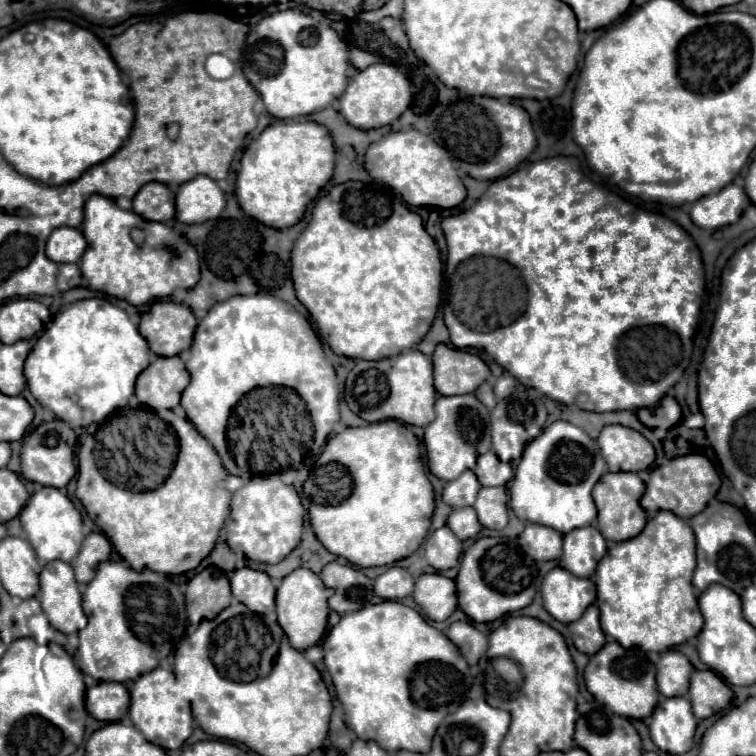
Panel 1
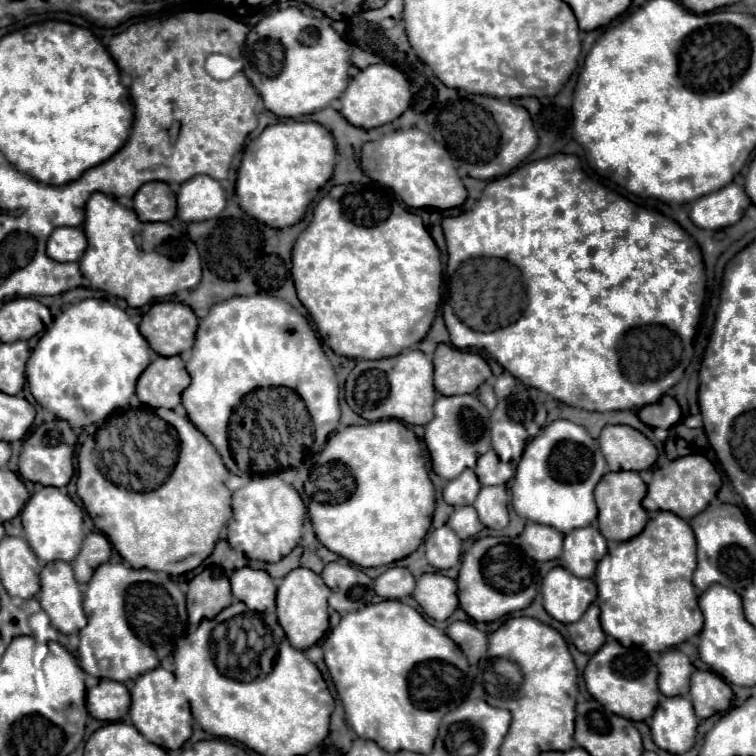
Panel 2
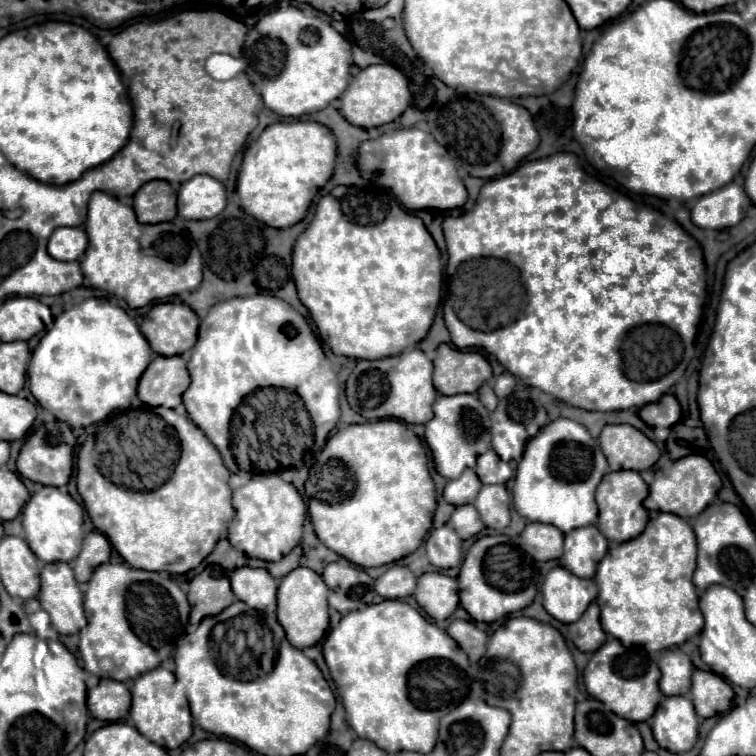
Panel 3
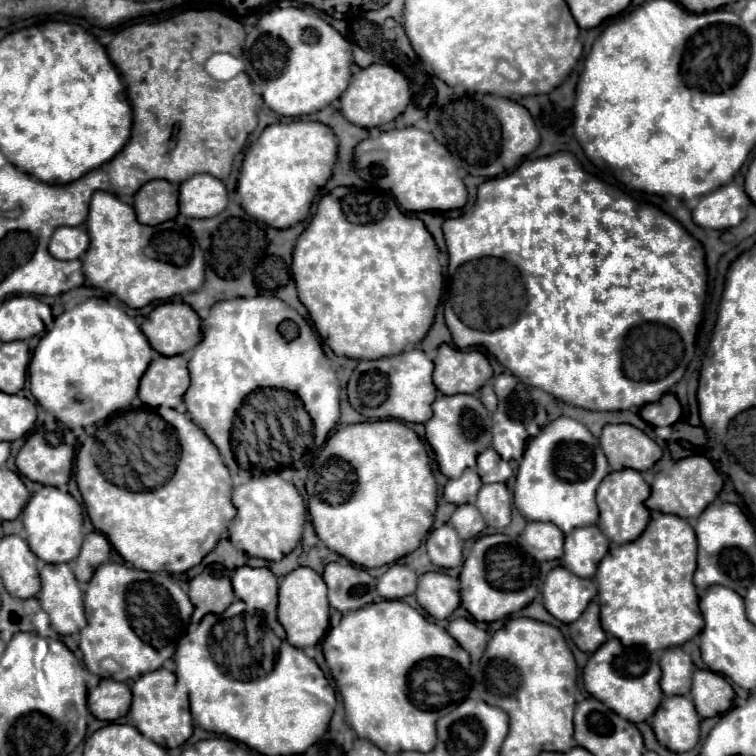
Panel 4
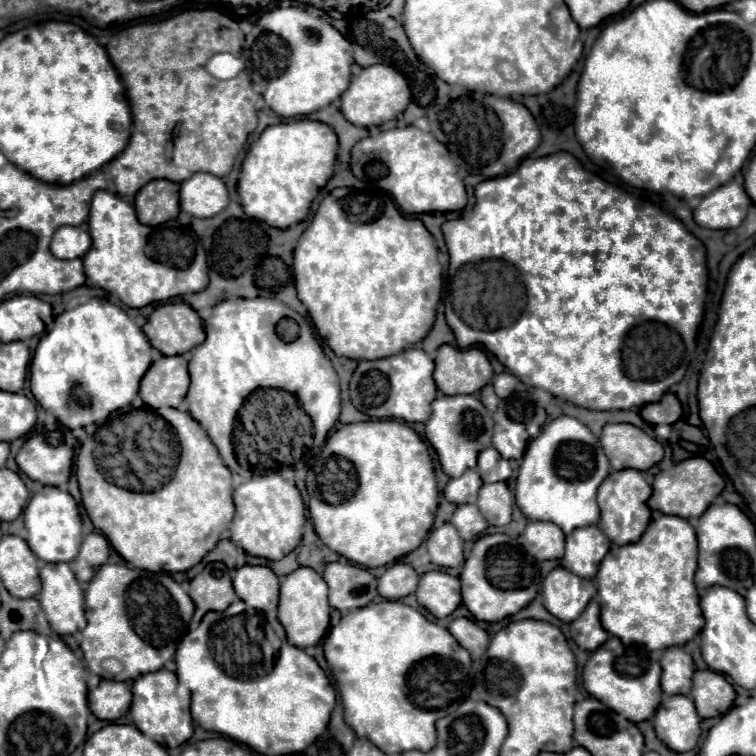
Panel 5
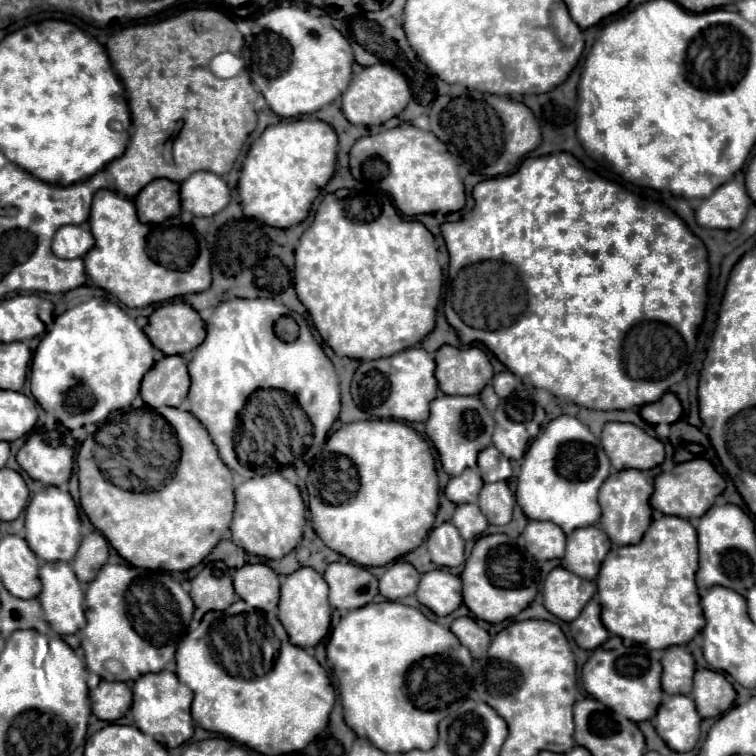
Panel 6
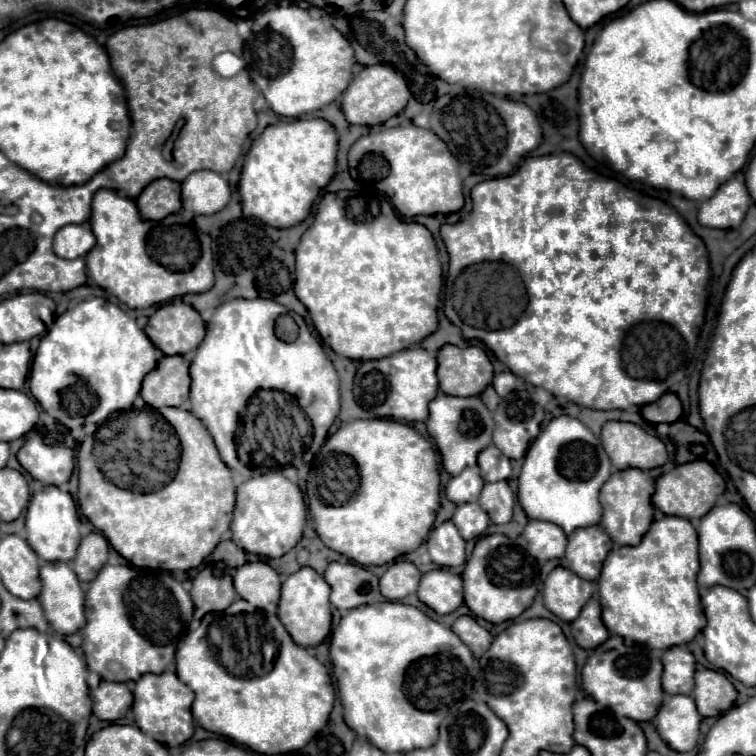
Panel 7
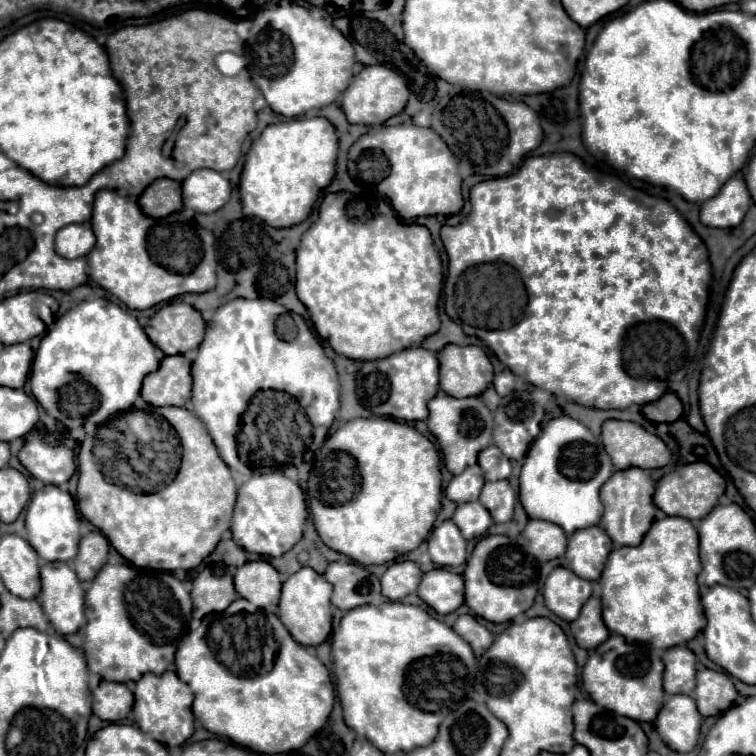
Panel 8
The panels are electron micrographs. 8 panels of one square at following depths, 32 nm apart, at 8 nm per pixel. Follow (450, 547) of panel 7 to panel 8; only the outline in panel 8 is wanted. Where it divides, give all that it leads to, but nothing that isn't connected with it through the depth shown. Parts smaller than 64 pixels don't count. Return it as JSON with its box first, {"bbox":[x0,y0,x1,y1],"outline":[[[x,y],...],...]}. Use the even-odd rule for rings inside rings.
{"bbox":[428,520,466,566],"outline":[[[452,520],[442,522],[428,538],[428,552],[438,566],[460,566],[466,562],[466,540]]]}

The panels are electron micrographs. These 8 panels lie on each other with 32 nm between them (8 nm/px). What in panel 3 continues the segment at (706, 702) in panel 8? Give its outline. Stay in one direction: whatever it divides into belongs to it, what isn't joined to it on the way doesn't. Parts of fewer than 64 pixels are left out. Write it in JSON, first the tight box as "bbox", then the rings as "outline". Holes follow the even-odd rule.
{"bbox":[690,670,734,718],"outline":[[[696,670],[692,674],[690,700],[694,702],[696,714],[700,718],[710,718],[730,710],[732,698],[734,698],[734,690],[722,676],[710,670]]]}

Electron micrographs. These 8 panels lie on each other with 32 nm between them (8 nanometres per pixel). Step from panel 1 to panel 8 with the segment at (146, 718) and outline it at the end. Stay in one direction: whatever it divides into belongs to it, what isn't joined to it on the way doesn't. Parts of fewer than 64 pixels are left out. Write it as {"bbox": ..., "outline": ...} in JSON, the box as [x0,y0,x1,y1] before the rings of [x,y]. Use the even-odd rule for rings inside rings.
{"bbox":[134,671,194,746],"outline":[[[166,671],[162,676],[144,674],[134,690],[134,720],[154,740],[166,746],[180,746],[194,734],[193,700],[190,686],[178,678],[176,671]]]}

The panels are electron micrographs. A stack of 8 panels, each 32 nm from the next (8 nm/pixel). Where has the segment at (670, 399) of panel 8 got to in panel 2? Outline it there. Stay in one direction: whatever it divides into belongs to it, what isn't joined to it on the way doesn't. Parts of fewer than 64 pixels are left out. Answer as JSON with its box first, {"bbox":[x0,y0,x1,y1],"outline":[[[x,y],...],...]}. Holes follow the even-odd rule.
{"bbox":[638,396,680,428],"outline":[[[672,396],[660,398],[656,404],[648,404],[648,408],[640,408],[638,416],[644,424],[652,428],[670,428],[680,420],[680,406]]]}

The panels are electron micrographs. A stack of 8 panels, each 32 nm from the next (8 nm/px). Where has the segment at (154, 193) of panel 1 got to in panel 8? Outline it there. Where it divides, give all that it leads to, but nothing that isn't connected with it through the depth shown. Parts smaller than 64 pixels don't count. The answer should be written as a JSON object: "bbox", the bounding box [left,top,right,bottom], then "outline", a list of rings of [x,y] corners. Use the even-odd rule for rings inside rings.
{"bbox":[138,178,182,218],"outline":[[[170,178],[154,180],[138,198],[140,208],[152,218],[164,218],[182,208],[180,182]]]}

